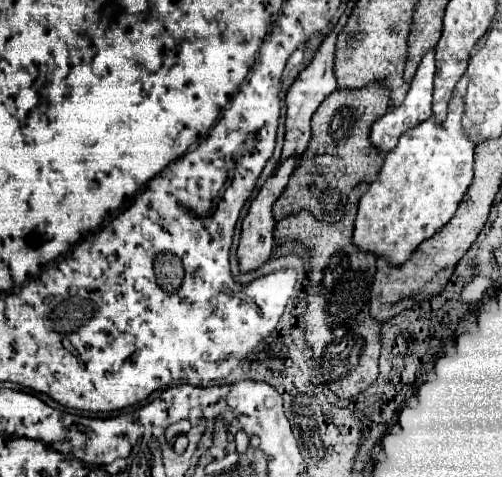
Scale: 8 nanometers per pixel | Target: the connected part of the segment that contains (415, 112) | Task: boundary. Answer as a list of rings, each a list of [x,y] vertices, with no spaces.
[[[430,49],[430,51],[424,55],[424,59],[422,59],[422,63],[420,63],[420,67],[418,67],[418,71],[416,71],[416,75],[414,75],[414,79],[412,79],[412,83],[410,83],[410,91],[408,91],[406,99],[402,101],[402,105],[390,107],[390,109],[372,125],[370,139],[372,139],[372,145],[374,145],[378,151],[390,151],[390,149],[394,149],[396,143],[398,143],[398,137],[400,137],[406,129],[416,127],[420,121],[426,121],[426,119],[432,115],[432,79],[434,79],[434,73],[436,73],[436,59],[434,59],[434,49]]]

